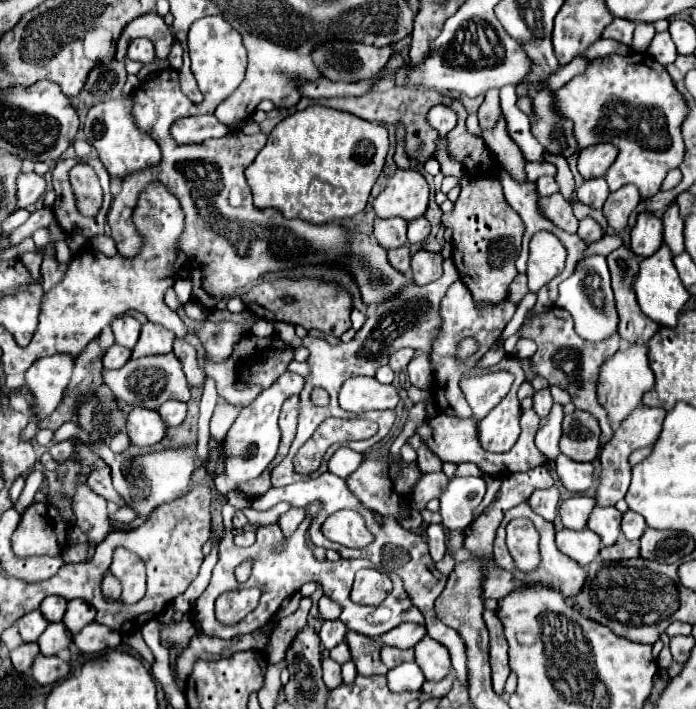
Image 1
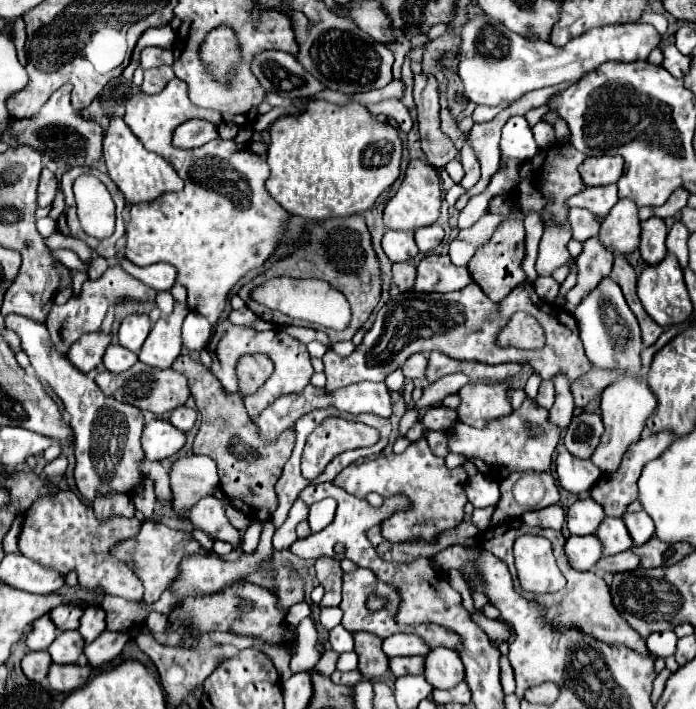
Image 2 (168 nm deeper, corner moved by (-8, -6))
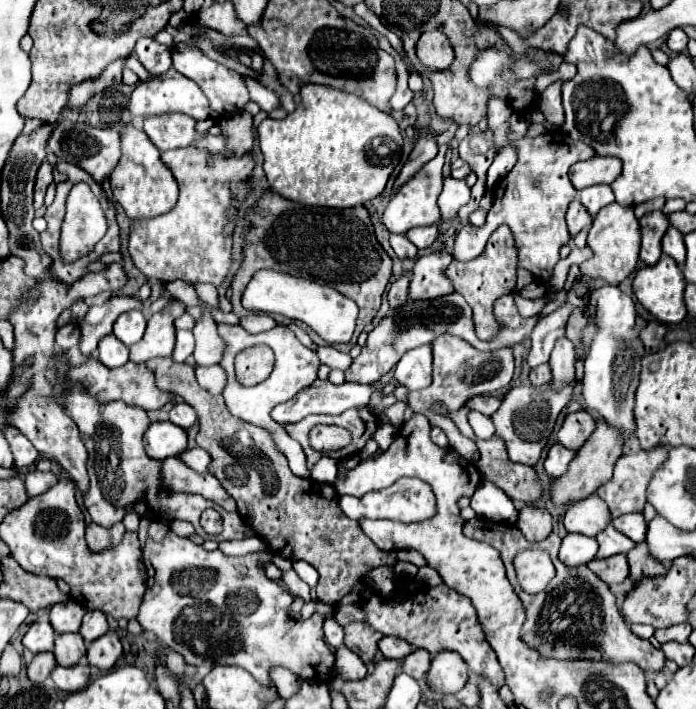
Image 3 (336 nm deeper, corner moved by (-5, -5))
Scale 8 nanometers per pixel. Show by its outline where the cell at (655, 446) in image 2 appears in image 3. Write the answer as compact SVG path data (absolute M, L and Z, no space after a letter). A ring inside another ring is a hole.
M654 446L650 450L632 448L618 458L618 462L614 466L614 476L596 490L596 496L600 496L608 504L612 518L618 518L620 514L628 514L628 512L642 512L642 508L646 504L646 486L650 482L650 476L660 468L660 464L662 464L662 460L666 460L666 456L668 456L666 446Z

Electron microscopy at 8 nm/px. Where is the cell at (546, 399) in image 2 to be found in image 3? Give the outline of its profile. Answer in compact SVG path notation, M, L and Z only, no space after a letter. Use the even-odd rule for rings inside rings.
M542 364L542 366L538 366L538 368L532 368L532 372L530 372L530 382L532 382L534 388L540 388L540 386L548 384L550 380L552 380L552 376L550 376L548 364Z

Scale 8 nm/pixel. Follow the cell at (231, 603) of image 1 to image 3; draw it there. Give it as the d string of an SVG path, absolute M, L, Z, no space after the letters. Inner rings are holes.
M172 530L162 538L162 542L148 536L146 544L142 546L142 560L148 568L148 590L144 594L138 622L144 630L154 632L166 646L182 654L192 666L202 666L206 662L210 666L238 664L248 670L260 684L272 686L268 670L278 664L292 670L298 678L328 682L334 676L334 654L324 642L324 620L322 616L314 614L308 620L300 620L290 614L290 604L294 600L292 594L280 584L268 580L262 568L258 568L258 564L266 558L270 556L262 556L262 552L248 554L244 558L224 556L220 550L208 552L194 544L190 538L182 538Z

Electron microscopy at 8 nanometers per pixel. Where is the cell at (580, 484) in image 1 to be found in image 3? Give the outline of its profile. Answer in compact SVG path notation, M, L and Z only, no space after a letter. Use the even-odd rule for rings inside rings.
M554 444L550 450L548 450L548 456L544 460L544 470L552 476L552 478L560 478L568 472L568 466L570 462L574 460L576 452L564 448L562 444Z

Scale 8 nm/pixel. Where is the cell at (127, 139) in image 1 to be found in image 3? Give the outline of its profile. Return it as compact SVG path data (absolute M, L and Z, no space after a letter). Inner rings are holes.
M124 124L120 130L122 156L110 174L110 186L114 200L126 210L128 218L152 218L170 212L178 200L178 184L172 172L162 164L158 148L150 142L144 130Z

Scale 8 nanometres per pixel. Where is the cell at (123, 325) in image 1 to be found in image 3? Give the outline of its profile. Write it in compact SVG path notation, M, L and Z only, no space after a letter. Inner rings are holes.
M130 310L124 312L116 322L114 322L114 336L122 340L126 346L136 344L146 330L146 318L140 310Z

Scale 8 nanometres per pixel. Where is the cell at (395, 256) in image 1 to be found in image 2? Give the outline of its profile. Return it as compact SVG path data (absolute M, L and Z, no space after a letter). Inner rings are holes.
M395 263L393 265L393 281L401 293L409 291L415 283L415 267L411 263Z

